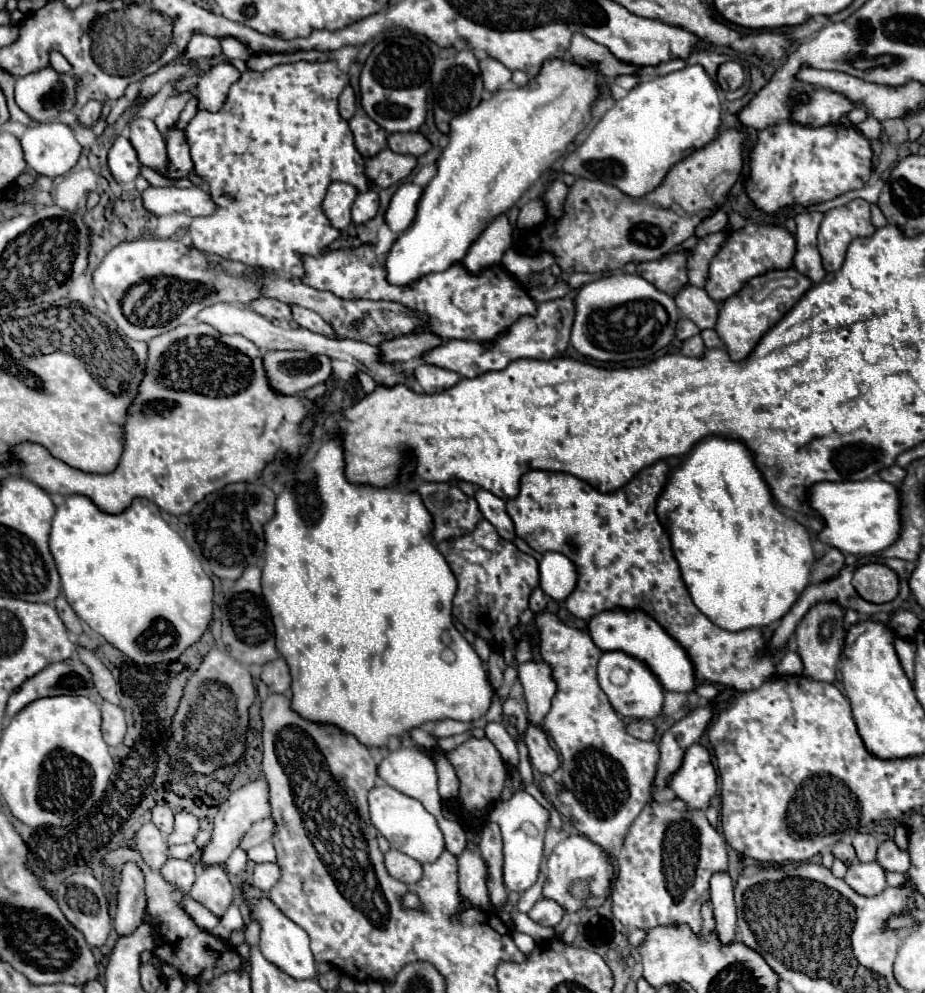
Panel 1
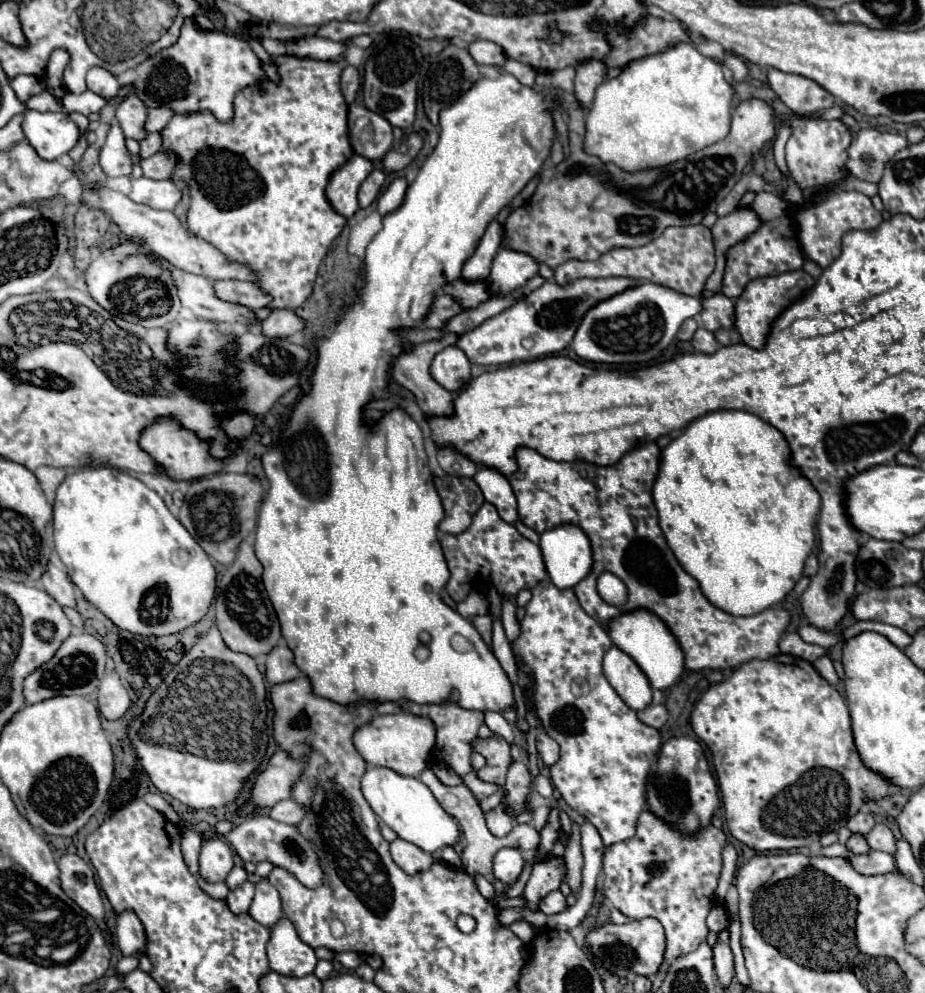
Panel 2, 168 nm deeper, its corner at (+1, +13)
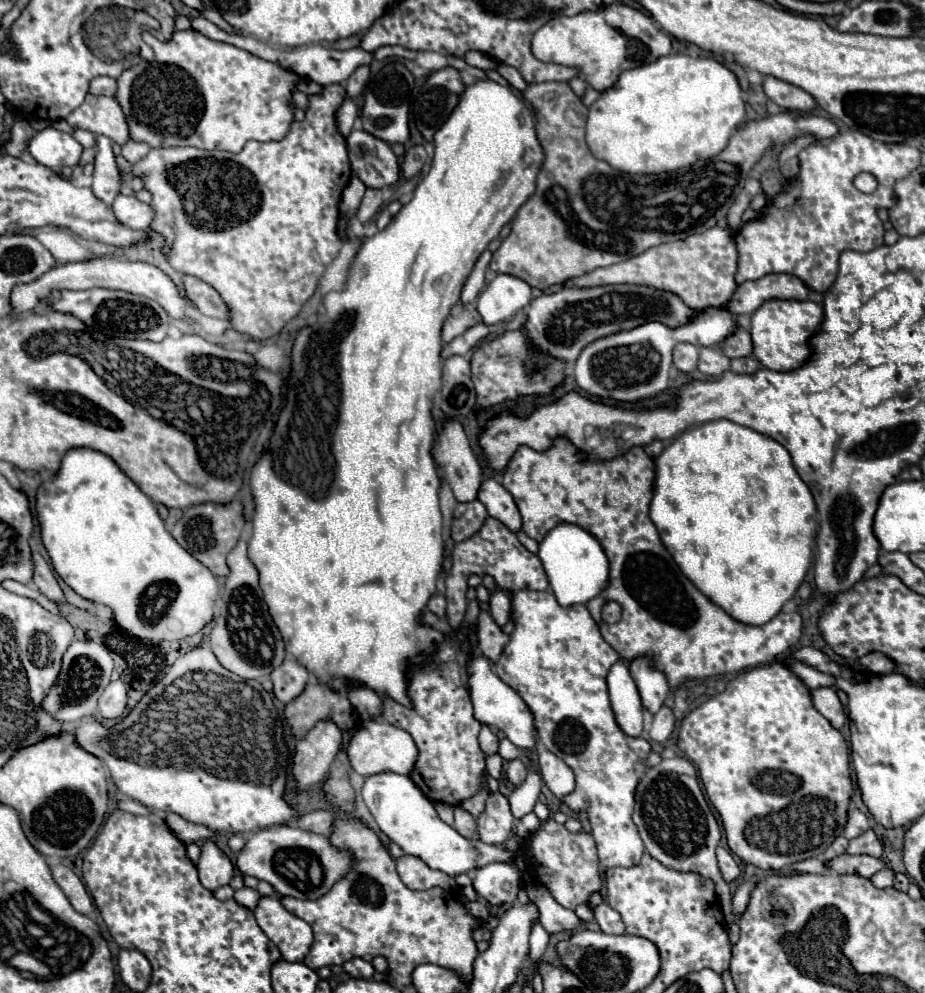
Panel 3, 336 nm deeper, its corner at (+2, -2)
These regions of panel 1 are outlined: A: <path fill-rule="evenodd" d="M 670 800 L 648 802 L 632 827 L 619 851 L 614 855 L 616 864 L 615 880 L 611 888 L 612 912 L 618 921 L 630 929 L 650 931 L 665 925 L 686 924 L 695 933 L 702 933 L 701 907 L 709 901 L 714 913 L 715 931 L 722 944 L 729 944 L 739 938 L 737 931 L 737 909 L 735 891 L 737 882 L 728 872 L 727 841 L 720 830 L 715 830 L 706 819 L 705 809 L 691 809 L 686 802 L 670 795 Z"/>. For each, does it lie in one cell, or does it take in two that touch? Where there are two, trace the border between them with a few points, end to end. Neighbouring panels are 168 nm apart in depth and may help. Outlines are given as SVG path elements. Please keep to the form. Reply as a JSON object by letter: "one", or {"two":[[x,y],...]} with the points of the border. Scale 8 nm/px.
{"A":{"two":[[727,870],[716,871],[709,878],[709,900]]}}

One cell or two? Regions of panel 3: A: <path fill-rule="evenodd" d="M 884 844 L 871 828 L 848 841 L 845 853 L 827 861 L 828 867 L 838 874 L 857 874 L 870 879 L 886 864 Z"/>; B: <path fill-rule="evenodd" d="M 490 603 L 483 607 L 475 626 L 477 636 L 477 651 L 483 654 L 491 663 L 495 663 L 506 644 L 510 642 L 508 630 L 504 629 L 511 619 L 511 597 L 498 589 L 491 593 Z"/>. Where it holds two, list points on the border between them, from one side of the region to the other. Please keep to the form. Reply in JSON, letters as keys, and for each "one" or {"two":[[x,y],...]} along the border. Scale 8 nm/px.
{"A":{"two":[[845,853],[866,854],[884,859]]},"B":{"two":[[487,606],[488,613],[493,621],[503,629]]}}

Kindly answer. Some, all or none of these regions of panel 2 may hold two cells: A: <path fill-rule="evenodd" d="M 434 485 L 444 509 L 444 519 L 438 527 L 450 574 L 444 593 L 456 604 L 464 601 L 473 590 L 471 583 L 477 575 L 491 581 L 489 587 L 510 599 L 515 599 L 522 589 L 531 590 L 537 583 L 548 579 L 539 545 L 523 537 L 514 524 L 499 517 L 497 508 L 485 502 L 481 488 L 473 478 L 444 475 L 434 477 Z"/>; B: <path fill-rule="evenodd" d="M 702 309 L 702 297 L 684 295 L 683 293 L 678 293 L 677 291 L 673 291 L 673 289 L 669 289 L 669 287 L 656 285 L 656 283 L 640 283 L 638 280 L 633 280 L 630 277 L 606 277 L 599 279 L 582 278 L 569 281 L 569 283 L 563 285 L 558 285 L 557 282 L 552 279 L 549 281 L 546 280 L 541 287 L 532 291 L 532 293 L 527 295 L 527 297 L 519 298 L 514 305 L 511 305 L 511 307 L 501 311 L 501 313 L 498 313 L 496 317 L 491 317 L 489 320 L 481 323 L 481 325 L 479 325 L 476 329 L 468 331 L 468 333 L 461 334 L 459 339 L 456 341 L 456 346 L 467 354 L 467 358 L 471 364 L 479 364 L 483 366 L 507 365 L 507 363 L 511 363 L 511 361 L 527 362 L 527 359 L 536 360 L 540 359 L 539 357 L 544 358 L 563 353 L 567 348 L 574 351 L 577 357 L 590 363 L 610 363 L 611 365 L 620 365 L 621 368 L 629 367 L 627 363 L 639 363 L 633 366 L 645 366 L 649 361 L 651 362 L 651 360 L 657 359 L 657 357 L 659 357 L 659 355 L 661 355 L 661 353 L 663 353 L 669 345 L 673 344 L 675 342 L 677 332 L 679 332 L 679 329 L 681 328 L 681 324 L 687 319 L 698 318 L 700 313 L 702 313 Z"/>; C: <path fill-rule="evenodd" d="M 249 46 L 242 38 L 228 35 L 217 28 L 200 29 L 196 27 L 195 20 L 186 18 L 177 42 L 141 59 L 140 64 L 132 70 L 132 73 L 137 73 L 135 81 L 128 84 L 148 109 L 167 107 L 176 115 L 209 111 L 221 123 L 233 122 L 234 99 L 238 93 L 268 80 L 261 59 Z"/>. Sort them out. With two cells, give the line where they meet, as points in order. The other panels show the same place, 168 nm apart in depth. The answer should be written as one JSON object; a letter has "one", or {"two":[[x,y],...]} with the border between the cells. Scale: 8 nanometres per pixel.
{"A":{"two":[[484,501],[472,516],[470,525],[464,530],[441,535]]},"B":{"two":[[640,284],[618,292],[594,305],[581,318],[569,347]]},"C":"one"}

